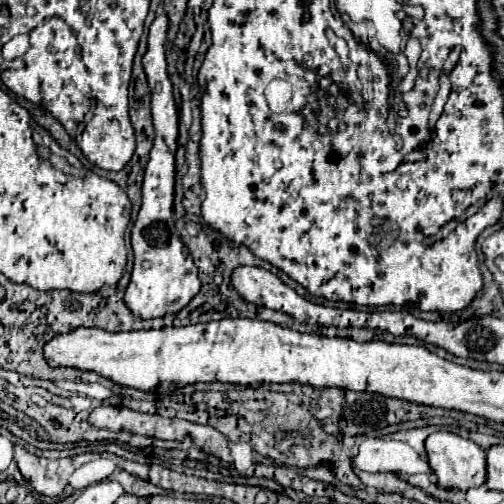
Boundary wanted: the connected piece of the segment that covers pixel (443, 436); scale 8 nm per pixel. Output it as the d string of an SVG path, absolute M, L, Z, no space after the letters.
M434 432L426 438L424 446L428 454L428 464L434 476L438 478L440 486L468 490L468 488L478 488L486 482L486 452L480 446L476 446L472 440L452 432Z

